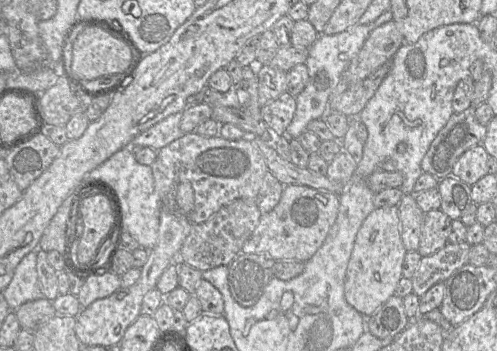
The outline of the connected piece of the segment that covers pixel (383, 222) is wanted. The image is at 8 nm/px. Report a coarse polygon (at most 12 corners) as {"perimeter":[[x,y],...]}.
{"perimeter":[[398,206],[357,233],[344,297],[364,317],[395,294],[407,251]]}

